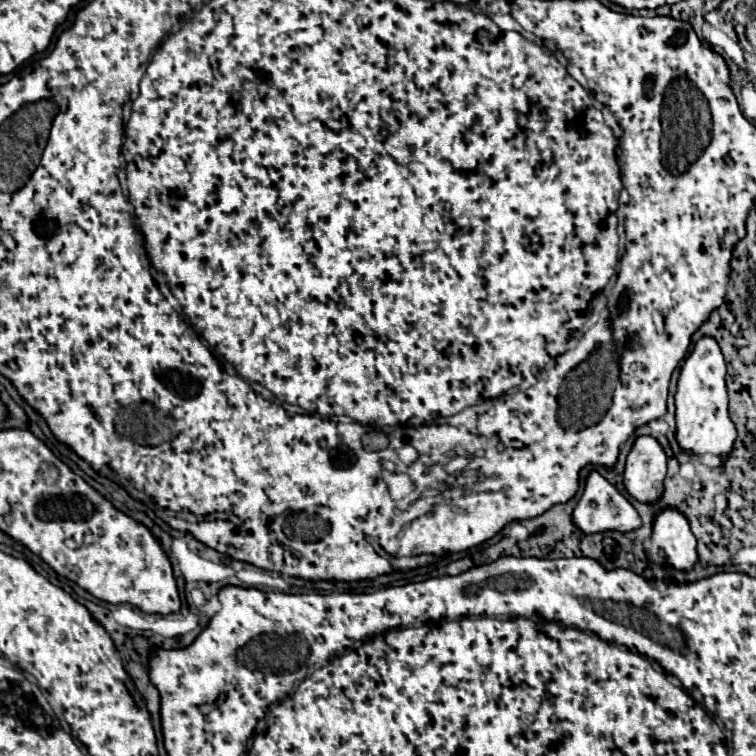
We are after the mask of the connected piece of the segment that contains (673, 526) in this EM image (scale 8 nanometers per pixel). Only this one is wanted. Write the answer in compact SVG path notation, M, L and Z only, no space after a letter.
M668 508L660 512L654 520L652 544L650 544L650 562L652 566L672 566L682 572L690 572L698 562L696 538L690 530L686 516L678 510Z

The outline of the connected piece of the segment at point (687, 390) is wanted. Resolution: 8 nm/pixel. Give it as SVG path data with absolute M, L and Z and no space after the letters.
M712 338L696 342L694 352L684 360L676 390L676 442L684 452L696 456L716 454L726 460L736 440L736 426L728 416L726 364L720 346Z

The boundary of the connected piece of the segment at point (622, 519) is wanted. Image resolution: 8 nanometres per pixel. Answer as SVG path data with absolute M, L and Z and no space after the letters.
M592 472L588 476L586 486L584 486L584 494L572 512L572 522L584 534L596 534L596 532L608 532L608 530L630 532L630 530L636 530L642 526L642 520L640 520L636 508L598 472Z

